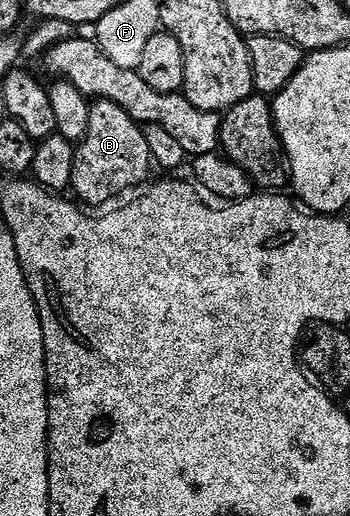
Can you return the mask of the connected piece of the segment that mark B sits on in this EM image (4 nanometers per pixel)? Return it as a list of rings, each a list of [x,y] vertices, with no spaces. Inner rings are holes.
[[[95,101],[90,110],[90,126],[86,126],[84,139],[76,148],[71,186],[71,191],[76,192],[75,199],[85,205],[104,204],[127,188],[138,187],[153,168],[154,161],[150,146],[146,146],[144,128],[114,102]]]

